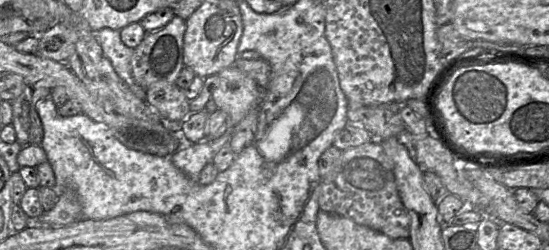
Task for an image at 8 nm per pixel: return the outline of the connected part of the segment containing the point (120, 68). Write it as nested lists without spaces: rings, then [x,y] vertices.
[[[105,27],[96,31],[95,35],[118,76],[137,97],[146,100],[146,89],[138,85],[132,76],[131,57],[134,49],[122,42],[120,30]]]

